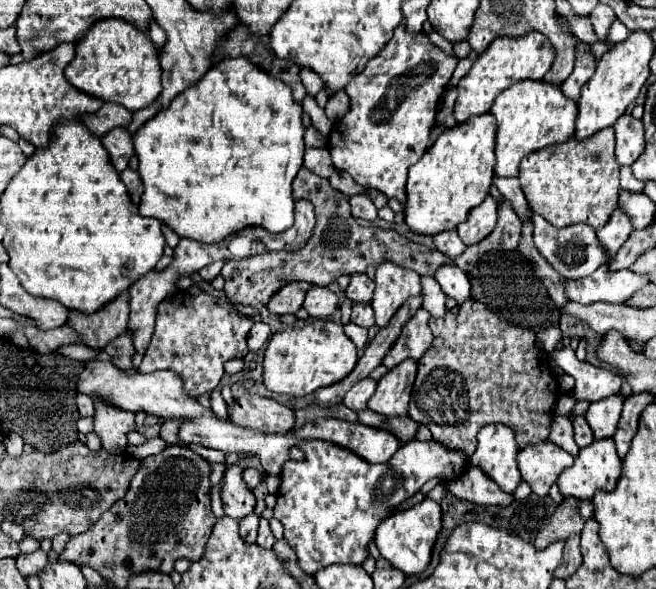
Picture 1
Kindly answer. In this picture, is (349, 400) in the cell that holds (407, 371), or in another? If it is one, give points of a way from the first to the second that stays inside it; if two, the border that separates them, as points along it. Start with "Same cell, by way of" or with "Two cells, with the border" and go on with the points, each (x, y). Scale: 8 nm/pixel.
Two cells, with the border (367, 408), (367, 403), (369, 402), (369, 399), (375, 394), (376, 382)

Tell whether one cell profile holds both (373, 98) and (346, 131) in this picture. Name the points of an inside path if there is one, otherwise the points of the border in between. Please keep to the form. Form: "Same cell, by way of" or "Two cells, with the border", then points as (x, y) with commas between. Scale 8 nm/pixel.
Same cell, by way of (363, 117), (354, 132)

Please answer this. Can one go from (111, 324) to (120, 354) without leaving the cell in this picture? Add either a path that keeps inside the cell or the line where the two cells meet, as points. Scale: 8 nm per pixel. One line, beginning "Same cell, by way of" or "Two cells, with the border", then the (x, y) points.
Two cells, with the border (105, 350), (109, 346), (109, 343), (112, 343), (117, 337), (119, 337), (119, 335), (122, 335), (127, 330)

